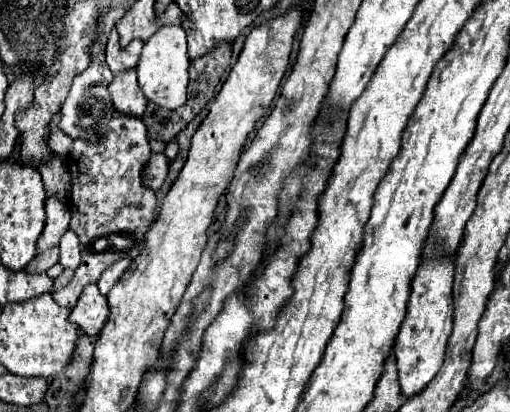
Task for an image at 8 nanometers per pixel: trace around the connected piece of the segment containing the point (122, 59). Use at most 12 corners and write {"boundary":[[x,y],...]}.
{"boundary":[[113,28],[107,38],[107,64],[111,72],[135,68],[141,40],[123,48]]}

